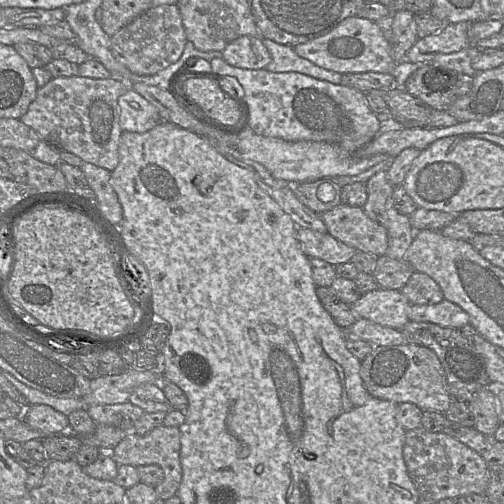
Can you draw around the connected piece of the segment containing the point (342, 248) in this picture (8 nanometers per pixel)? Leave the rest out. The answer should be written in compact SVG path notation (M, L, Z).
M298 229L298 240L309 258L320 258L333 266L351 262L357 250L328 232L321 233L311 229Z

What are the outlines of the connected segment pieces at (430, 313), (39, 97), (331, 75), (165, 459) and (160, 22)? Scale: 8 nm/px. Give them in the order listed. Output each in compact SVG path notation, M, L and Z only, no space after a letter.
M446 299L437 304L410 305L408 317L410 321L430 322L446 328L470 327L468 313Z
M79 75L53 77L46 85L38 88L35 100L20 120L25 125L33 128L42 140L51 143L59 150L73 153L84 162L89 162L113 172L119 164L119 145L123 133L119 122L118 98L128 88L131 87L114 77L107 79L94 79Z
M262 38L262 43L271 55L271 62L265 67L267 71L298 72L336 85L341 84L342 74L319 67L298 56L293 47L278 44L267 38Z
M162 424L144 435L131 431L110 451L110 454L118 465L126 464L136 467L159 465L163 469L164 479L155 488L157 497L166 501L177 495L182 480L181 432L178 427Z
M176 4L152 6L110 37L115 59L138 75L154 75L178 61L187 41Z

